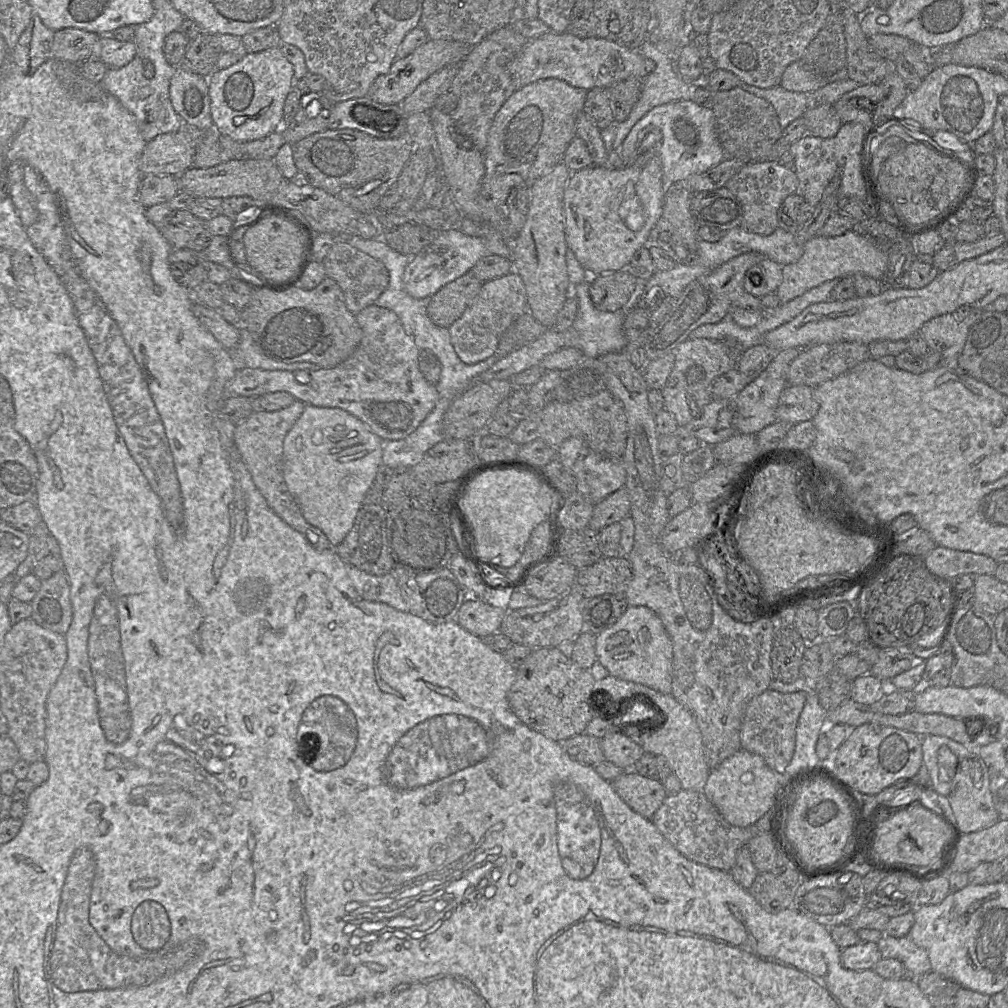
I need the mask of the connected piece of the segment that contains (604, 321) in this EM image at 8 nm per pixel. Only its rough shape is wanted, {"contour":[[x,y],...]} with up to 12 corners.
{"contour":[[589,281],[572,287],[578,314],[571,328],[584,358],[627,346],[622,309],[596,309]]}

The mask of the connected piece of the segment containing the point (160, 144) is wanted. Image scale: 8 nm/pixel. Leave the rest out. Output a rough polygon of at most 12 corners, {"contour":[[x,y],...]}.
{"contour":[[184,127],[147,142],[146,175],[178,176],[192,167],[205,131]]}

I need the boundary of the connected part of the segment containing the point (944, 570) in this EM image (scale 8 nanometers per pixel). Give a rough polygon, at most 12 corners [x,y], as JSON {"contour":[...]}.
{"contour":[[936,546],[923,558],[944,579],[994,575],[997,562],[970,551]]}

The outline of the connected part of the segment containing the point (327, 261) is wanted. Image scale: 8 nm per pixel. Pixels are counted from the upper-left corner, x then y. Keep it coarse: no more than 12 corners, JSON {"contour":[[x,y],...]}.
{"contour":[[337,238],[322,260],[357,315],[375,304],[385,265]]}

